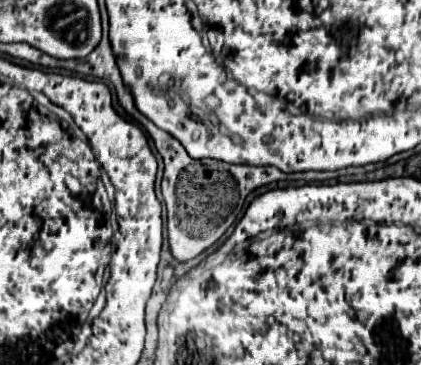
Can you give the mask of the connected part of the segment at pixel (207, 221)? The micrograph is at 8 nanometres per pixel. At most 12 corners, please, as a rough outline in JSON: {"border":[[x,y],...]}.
{"border":[[137,119],[165,161],[171,255],[199,257],[237,223],[247,195],[273,181],[331,179],[191,159]]}

